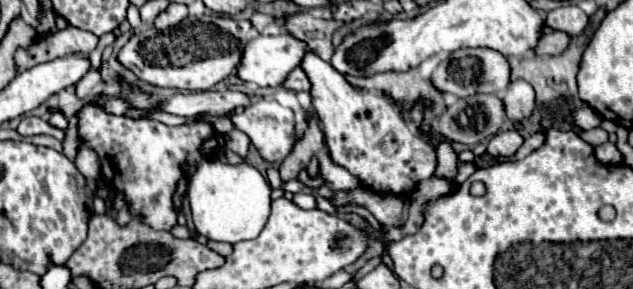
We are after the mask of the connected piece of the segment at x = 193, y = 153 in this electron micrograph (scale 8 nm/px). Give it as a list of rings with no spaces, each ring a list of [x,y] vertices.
[[[84,106],[80,112],[78,132],[86,146],[94,148],[100,156],[102,176],[114,188],[126,194],[132,212],[142,214],[156,230],[170,230],[176,224],[176,212],[172,196],[178,180],[182,178],[180,164],[190,162],[192,170],[202,160],[198,146],[212,134],[212,126],[206,122],[166,126],[154,120],[132,120],[122,116],[110,116],[102,108]]]

